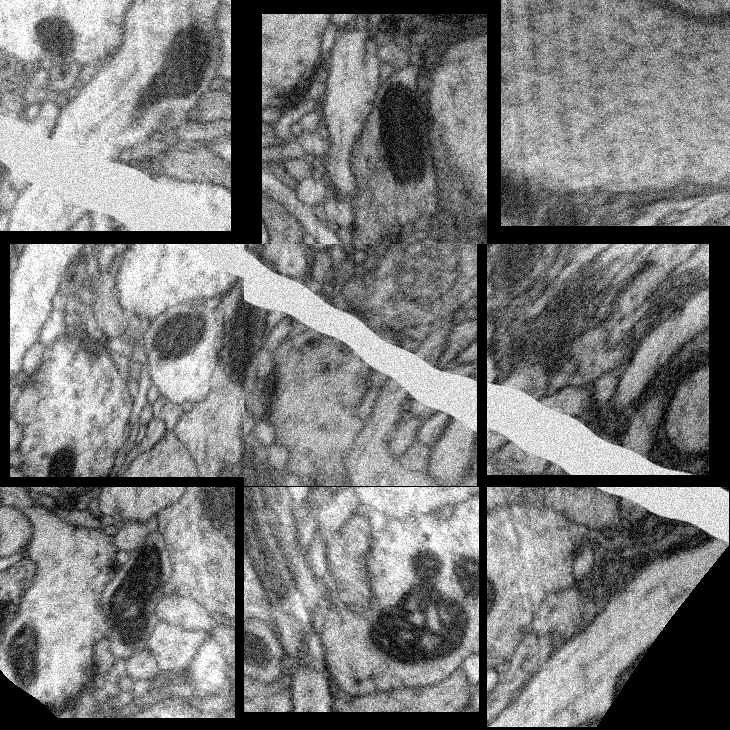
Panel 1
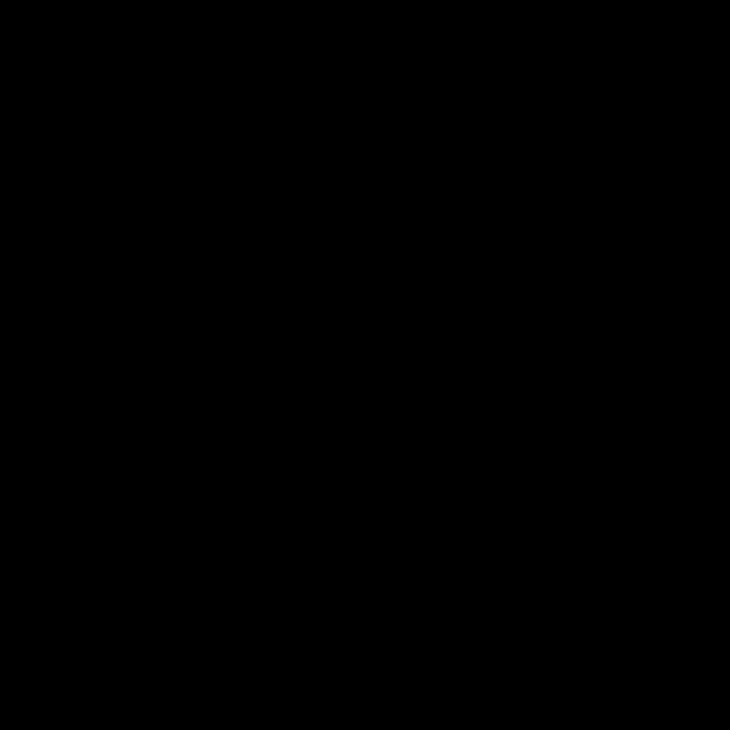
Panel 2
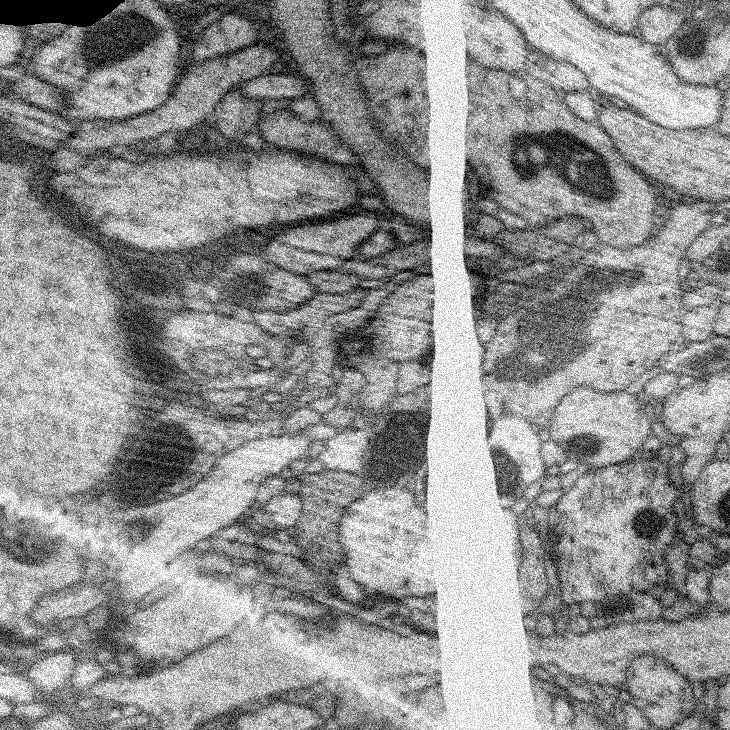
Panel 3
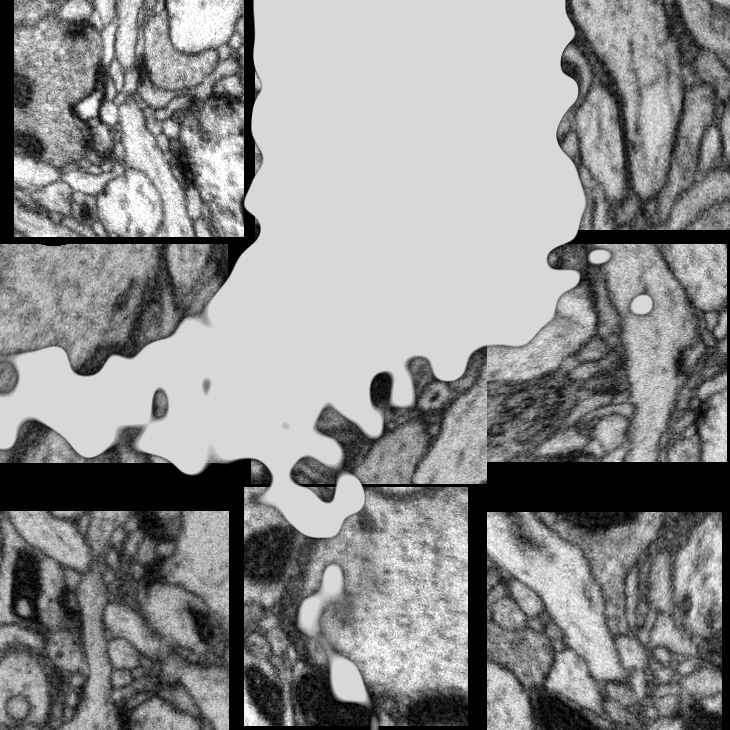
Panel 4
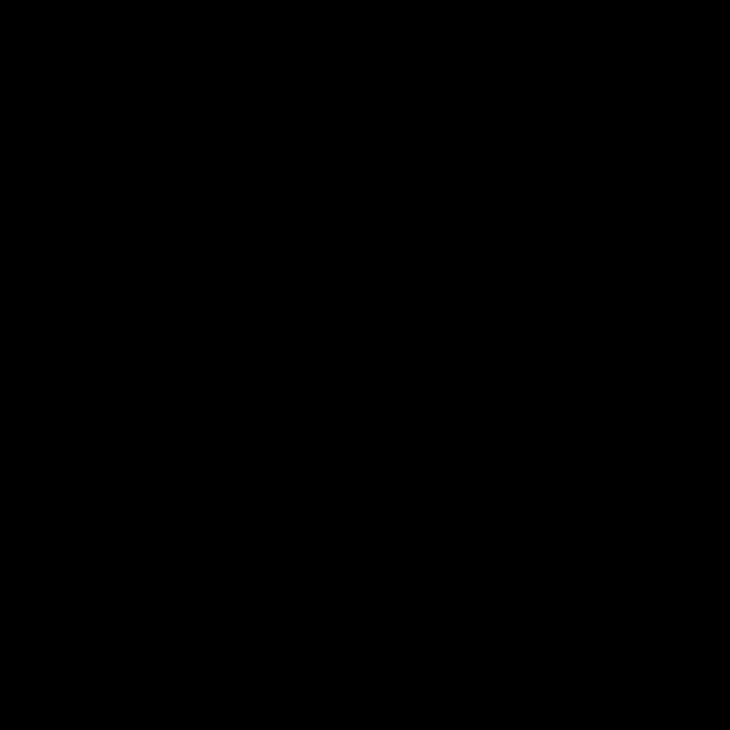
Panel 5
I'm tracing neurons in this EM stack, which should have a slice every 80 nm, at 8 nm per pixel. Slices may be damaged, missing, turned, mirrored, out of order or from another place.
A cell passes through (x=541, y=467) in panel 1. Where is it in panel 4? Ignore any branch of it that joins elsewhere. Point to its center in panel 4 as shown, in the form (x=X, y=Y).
(x=697, y=109)

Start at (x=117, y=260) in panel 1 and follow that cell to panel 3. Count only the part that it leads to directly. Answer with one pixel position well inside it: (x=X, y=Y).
(x=529, y=592)

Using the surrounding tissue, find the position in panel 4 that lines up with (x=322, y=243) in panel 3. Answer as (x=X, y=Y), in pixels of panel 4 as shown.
(x=607, y=149)

